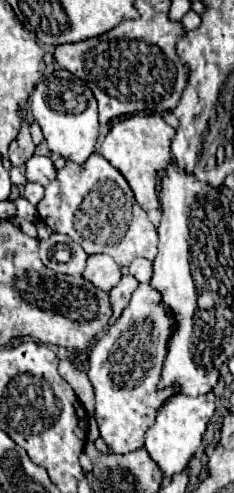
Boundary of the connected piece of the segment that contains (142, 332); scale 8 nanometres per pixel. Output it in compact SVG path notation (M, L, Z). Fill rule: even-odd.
M146 281L136 287L118 321L90 351L86 373L96 393L96 421L100 435L112 453L122 455L144 447L144 435L154 425L160 407L178 393L178 387L174 385L158 389L168 341L172 339L174 329L174 313L162 303L162 293Z

